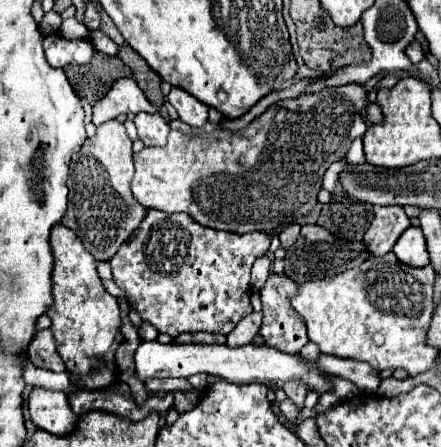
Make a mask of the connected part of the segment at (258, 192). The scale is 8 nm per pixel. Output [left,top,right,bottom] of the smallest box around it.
[130,84,368,234]

